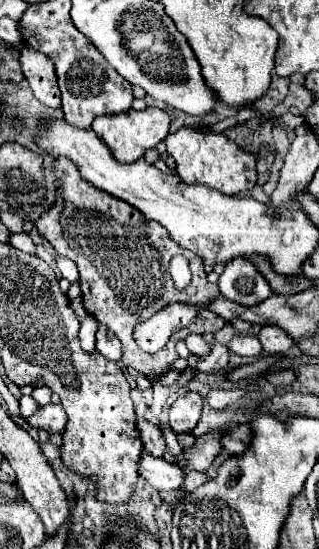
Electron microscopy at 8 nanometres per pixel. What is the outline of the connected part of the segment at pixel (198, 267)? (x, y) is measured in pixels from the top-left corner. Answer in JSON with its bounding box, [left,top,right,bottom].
[37,157,225,377]

